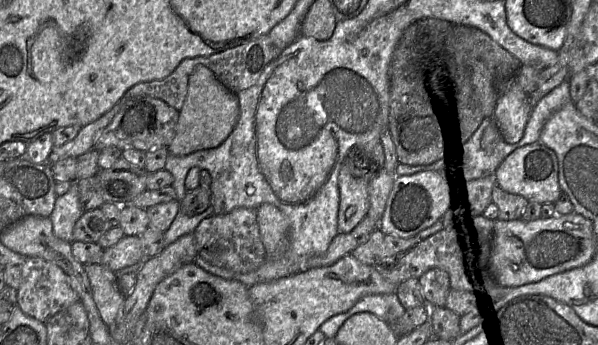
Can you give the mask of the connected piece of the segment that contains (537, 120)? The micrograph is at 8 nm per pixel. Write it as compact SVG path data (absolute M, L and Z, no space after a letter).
M568 81L560 85L545 95L532 109L529 120L526 124L523 137L517 143L516 149L525 145L538 142L541 131L546 121L559 110L564 104L571 101Z

